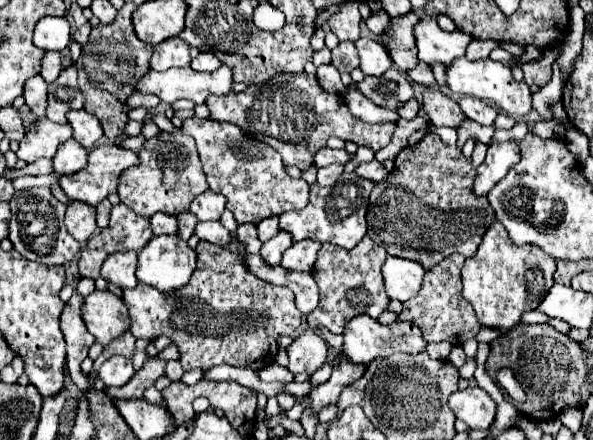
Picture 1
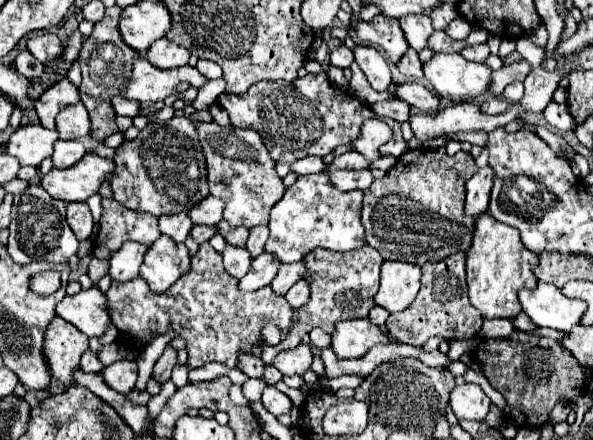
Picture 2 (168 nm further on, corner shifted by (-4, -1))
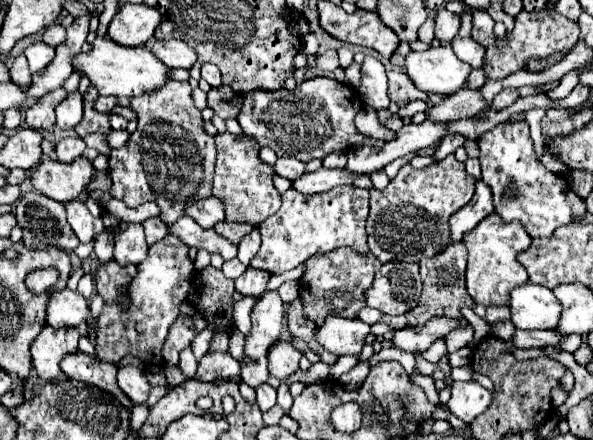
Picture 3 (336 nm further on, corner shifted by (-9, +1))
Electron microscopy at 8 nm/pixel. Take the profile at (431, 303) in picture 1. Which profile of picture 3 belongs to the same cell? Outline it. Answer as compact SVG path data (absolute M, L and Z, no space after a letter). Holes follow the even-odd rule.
M456 242L452 246L448 246L444 252L436 254L434 258L424 258L420 260L420 276L424 282L422 288L422 296L416 308L408 310L404 316L408 320L408 326L418 326L424 324L436 316L452 316L458 320L458 328L466 328L468 320L462 316L462 308L474 308L474 300L468 296L466 284L464 284L464 272L466 272L466 258L468 252L464 248L464 242Z

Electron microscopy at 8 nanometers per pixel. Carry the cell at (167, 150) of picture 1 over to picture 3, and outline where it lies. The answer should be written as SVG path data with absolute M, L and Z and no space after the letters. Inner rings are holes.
M170 80L160 90L132 98L130 108L138 112L138 128L122 148L110 152L110 194L130 208L156 202L160 218L172 226L184 216L188 204L212 194L216 162L214 138L202 130L202 116L192 104L192 88L188 82Z

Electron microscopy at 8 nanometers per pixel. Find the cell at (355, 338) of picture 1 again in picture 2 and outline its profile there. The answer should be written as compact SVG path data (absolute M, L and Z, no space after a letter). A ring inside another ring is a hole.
M367 318L335 322L335 330L331 332L331 350L337 354L337 358L347 358L347 360L359 358L371 346L383 342L391 342L391 338L385 336Z

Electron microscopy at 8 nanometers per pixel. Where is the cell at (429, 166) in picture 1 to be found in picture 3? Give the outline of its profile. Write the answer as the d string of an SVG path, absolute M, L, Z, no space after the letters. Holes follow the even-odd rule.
M454 154L422 170L404 164L384 190L370 190L370 216L366 220L370 252L380 262L420 262L422 256L432 258L440 254L452 244L448 220L472 200L474 182L474 176L466 172L464 164L458 162Z

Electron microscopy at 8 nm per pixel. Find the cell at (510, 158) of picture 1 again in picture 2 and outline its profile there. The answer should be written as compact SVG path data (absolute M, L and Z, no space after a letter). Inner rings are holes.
M489 166L481 168L467 180L467 200L465 200L467 216L477 218L479 214L487 212L491 182L493 182L493 170Z

